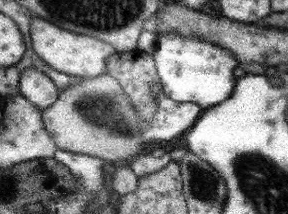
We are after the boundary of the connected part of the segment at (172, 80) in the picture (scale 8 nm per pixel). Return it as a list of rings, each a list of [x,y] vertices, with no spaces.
[[[174,30],[158,34],[158,48],[153,58],[164,94],[179,103],[194,103],[202,108],[218,106],[218,103],[226,102],[233,95],[237,85],[234,69],[241,66],[238,58],[228,48],[204,38],[184,38]]]

